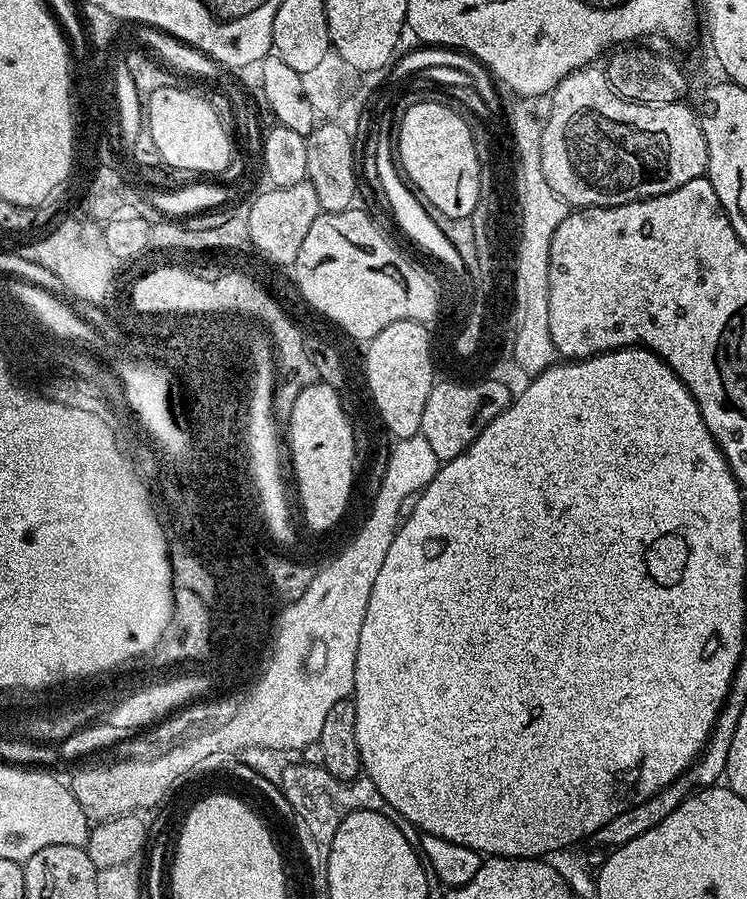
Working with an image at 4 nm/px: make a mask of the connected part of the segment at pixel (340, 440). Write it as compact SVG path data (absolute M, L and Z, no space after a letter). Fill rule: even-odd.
M323 382L306 386L300 400L294 402L292 416L292 449L294 466L300 472L300 490L296 494L302 505L316 523L317 530L324 524L332 524L340 516L340 508L347 508L344 499L349 497L348 476L352 476L352 436L348 436L348 424L340 411L346 407L340 400L339 391Z

